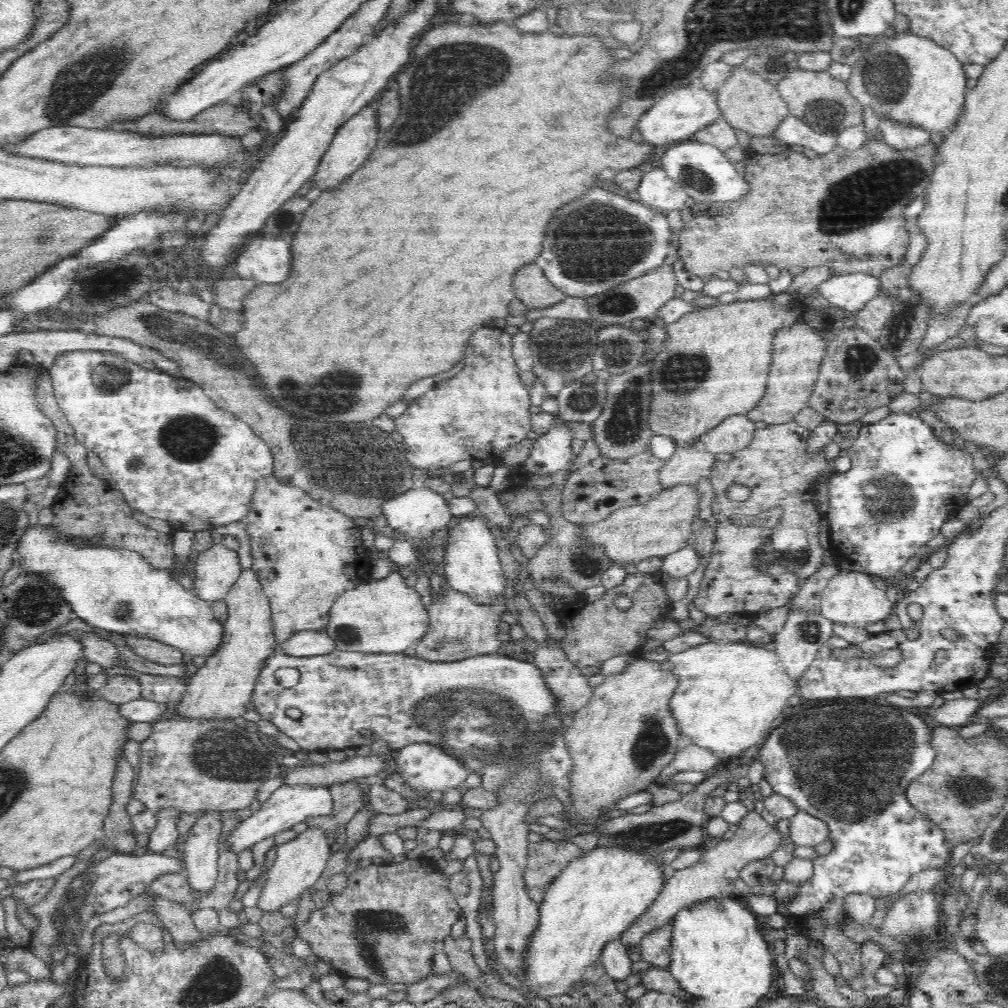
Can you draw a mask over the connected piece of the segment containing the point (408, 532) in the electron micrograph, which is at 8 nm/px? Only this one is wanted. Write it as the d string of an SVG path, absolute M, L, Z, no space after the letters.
M424 486L418 490L408 490L402 496L384 502L381 509L390 528L398 530L410 539L425 539L433 532L446 529L453 516L444 496Z

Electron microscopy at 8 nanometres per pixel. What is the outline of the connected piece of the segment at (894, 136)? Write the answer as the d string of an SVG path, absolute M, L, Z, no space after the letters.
M885 118L880 119L880 130L883 141L898 150L916 148L930 141L931 134L920 127L908 127L900 125L900 122L892 122Z

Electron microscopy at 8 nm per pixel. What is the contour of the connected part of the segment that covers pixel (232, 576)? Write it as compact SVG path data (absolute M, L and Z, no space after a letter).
M221 543L214 544L212 548L204 550L193 556L192 577L193 591L200 600L214 602L222 600L228 594L230 587L236 582L236 579L243 571L240 565L240 559L236 550L228 550Z

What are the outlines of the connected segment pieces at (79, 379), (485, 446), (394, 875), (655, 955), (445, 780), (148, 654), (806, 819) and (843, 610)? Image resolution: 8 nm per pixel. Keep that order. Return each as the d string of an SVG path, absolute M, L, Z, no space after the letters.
M78 350L62 354L49 369L49 375L53 384L55 400L74 429L76 440L86 449L96 452L101 458L104 467L110 473L110 482L114 488L120 490L127 504L134 510L146 514L150 518L160 518L168 521L173 531L210 531L218 526L241 521L251 507L252 495L258 480L264 476L273 475L274 458L270 448L262 442L262 439L243 420L220 410L214 406L214 402L204 393L199 384L186 377L175 377L170 374L153 369L150 366L136 365L134 362L124 359L114 352L102 350Z
M504 329L476 330L464 354L464 368L456 374L456 378L434 384L430 392L414 400L404 414L394 418L395 431L407 448L407 462L416 468L446 468L458 461L488 457L501 462L505 450L526 440L526 434L532 430L530 418L535 410L530 401L530 392L522 383L520 371L512 357L512 338Z
M418 859L405 860L401 863L389 862L387 864L374 864L368 868L358 868L354 873L349 875L349 880L346 888L340 894L331 895L330 900L321 908L321 910L314 910L309 916L306 924L298 924L295 930L298 937L305 940L312 947L314 955L323 961L326 961L333 970L340 976L352 978L366 978L369 984L386 984L391 988L405 987L407 984L414 984L420 982L424 978L432 975L432 962L437 953L443 951L444 938L450 935L450 928L460 917L463 917L463 912L460 906L456 904L449 888L449 880L444 877L442 868L432 862L421 862Z
M670 921L668 925L651 930L643 936L639 944L642 960L663 969L666 969L671 963L673 921Z
M414 742L408 744L406 748L402 748L396 756L395 772L400 774L402 780L420 794L426 797L428 792L432 790L439 790L445 793L446 791L453 792L455 789L463 784L469 776L469 771L456 760L455 755L450 752L445 752L443 748L428 744L427 742Z
M125 635L125 645L142 658L157 662L161 665L184 665L185 657L178 650L169 644L164 644L158 640L148 637L135 637Z
M800 810L789 822L789 841L796 846L813 848L830 838L828 826L822 820L808 815L804 810Z
M847 567L845 571L834 575L821 592L822 617L828 618L834 623L855 624L860 628L865 628L878 621L885 621L893 614L895 603L888 600L886 591L878 589L872 580L873 576L852 567Z

